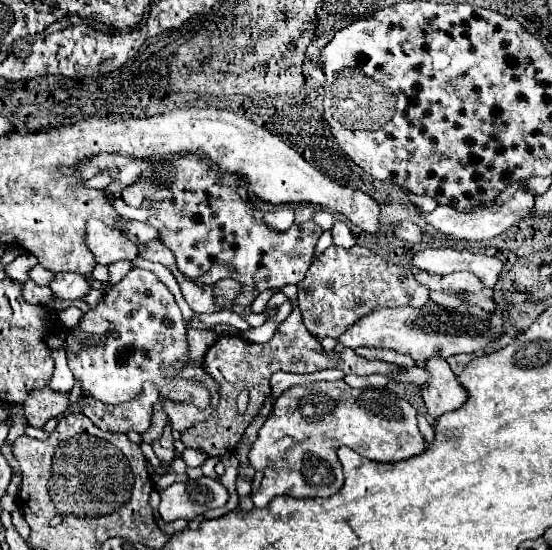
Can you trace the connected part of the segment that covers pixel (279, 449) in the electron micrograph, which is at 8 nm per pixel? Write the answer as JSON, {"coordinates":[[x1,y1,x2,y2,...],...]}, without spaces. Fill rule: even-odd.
{"coordinates":[[343,379,291,387,277,399,249,453,251,465,263,471,259,489,251,493,255,507,265,507,277,495,295,499,335,495,343,487,343,471,335,455,341,445,381,463,409,459,427,449,417,427,417,409,387,389,353,389]]}

